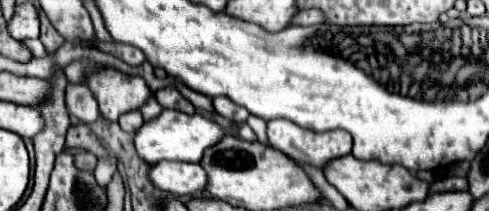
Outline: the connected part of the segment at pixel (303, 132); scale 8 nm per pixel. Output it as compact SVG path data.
M270 120L266 134L268 134L268 146L288 154L290 158L294 158L300 164L310 164L314 168L324 168L330 160L342 158L342 156L350 154L350 150L352 150L352 138L350 138L350 134L346 134L346 130L310 132L290 120Z

